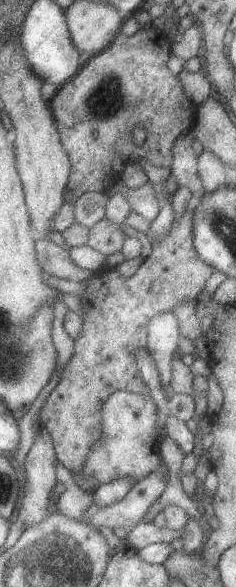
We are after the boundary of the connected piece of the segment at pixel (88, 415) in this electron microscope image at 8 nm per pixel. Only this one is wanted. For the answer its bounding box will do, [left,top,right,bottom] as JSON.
[39,211,214,473]

